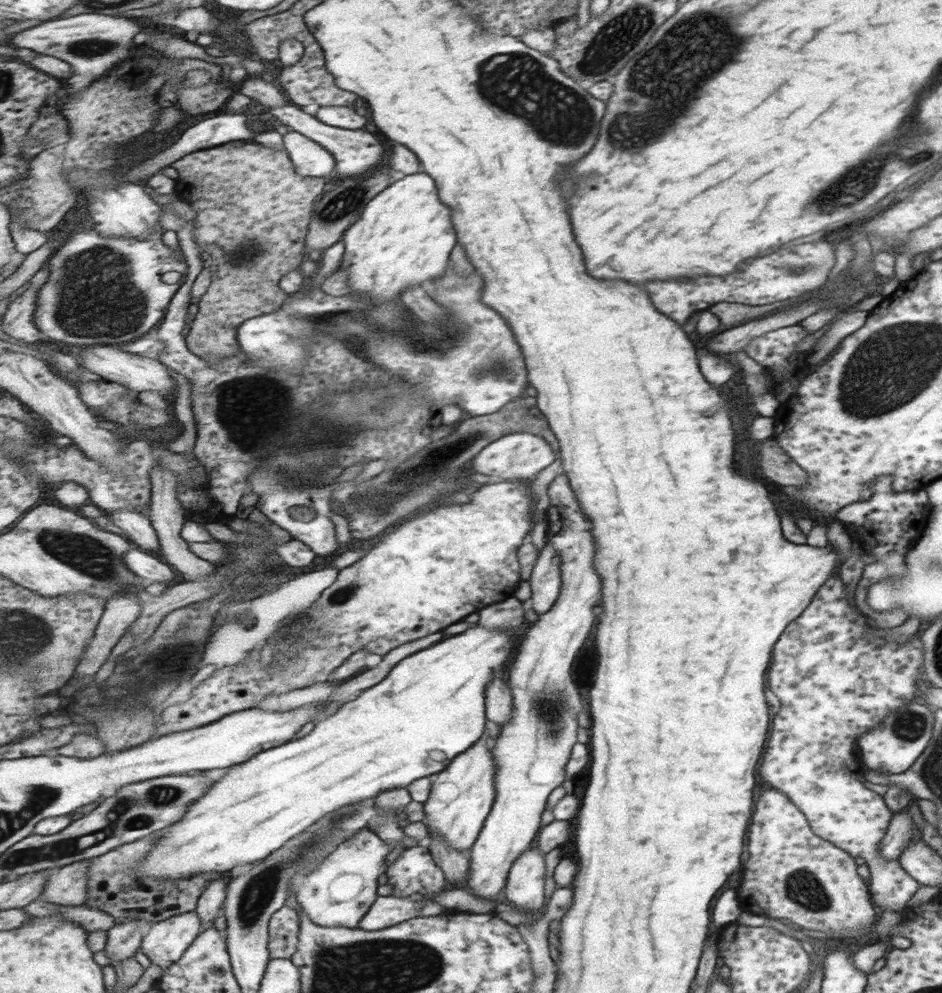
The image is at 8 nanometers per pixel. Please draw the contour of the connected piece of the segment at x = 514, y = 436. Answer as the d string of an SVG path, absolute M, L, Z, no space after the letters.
M512 432L483 448L469 466L479 474L487 474L487 477L499 476L505 481L516 481L528 480L531 476L539 474L541 470L545 470L547 466L551 466L553 462L555 462L555 452L551 444L545 442L543 436L529 432Z

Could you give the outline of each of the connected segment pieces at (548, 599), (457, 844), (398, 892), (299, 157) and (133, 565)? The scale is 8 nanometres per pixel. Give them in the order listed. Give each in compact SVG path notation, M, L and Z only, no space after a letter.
M548 544L540 552L529 583L532 593L528 601L529 607L541 615L549 612L563 588L562 558L553 544Z
M486 730L484 736L485 740L479 741L477 745L455 757L445 770L435 776L435 782L427 792L423 803L426 816L424 820L428 824L431 836L433 833L441 835L458 851L473 848L498 796L496 786L498 766L494 746L489 744L491 732Z
M416 846L405 849L387 868L391 896L409 898L413 894L430 896L448 888L444 870L436 863L430 847Z
M291 131L286 134L285 146L295 168L299 170L299 176L328 178L328 174L337 169L334 154L325 146L299 132Z
M135 547L125 556L126 565L147 582L165 582L175 578L173 568L161 557L153 557L143 552L141 548Z

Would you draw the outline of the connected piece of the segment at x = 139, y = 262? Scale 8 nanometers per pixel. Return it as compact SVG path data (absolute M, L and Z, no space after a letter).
M79 222L65 242L48 260L50 275L38 290L34 323L53 341L69 344L121 344L154 333L153 328L166 317L169 304L182 287L182 280L173 284L163 282L165 272L188 273L188 262L183 250L171 248L163 242L163 233L155 231L151 238L105 238L91 222Z

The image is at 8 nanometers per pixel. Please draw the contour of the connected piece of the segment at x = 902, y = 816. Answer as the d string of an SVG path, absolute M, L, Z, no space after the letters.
M905 808L897 812L890 822L887 834L881 840L881 853L889 860L897 859L913 836L913 820Z

